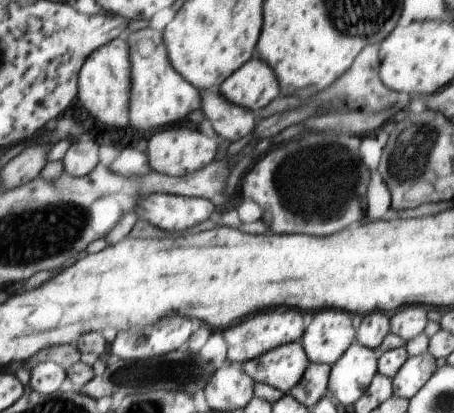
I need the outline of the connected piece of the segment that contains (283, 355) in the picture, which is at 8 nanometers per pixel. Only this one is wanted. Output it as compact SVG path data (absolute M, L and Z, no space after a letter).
M299 341L276 346L258 357L241 363L241 368L254 382L266 383L282 393L289 391L302 379L310 359Z

